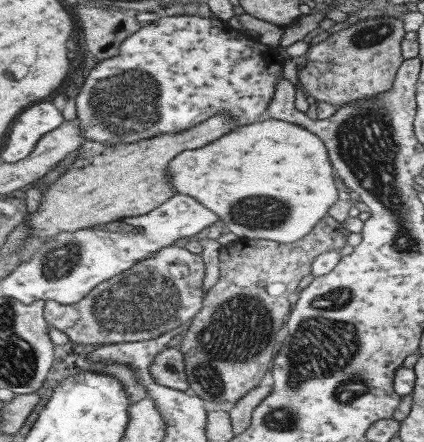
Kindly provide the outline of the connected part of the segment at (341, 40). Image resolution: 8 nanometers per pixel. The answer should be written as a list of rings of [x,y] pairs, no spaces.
[[[381,16],[358,21],[344,30],[329,34],[323,42],[308,46],[304,54],[306,66],[297,71],[305,98],[310,95],[316,101],[338,107],[388,92],[403,61],[400,44],[404,35],[401,18]]]

